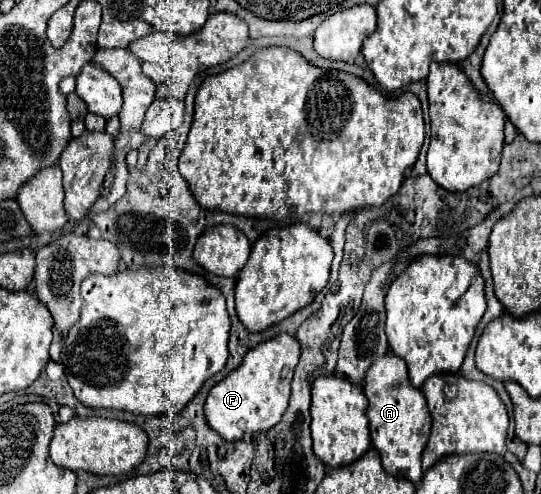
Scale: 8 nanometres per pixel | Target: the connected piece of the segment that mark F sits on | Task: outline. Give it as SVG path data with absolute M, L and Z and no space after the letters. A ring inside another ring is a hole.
M285 332L251 348L251 352L247 352L243 358L243 364L239 364L235 372L227 374L219 384L211 388L205 402L205 416L209 426L217 430L225 440L241 440L245 434L257 434L261 430L273 428L287 410L289 386L293 368L299 362L299 354L299 340Z

